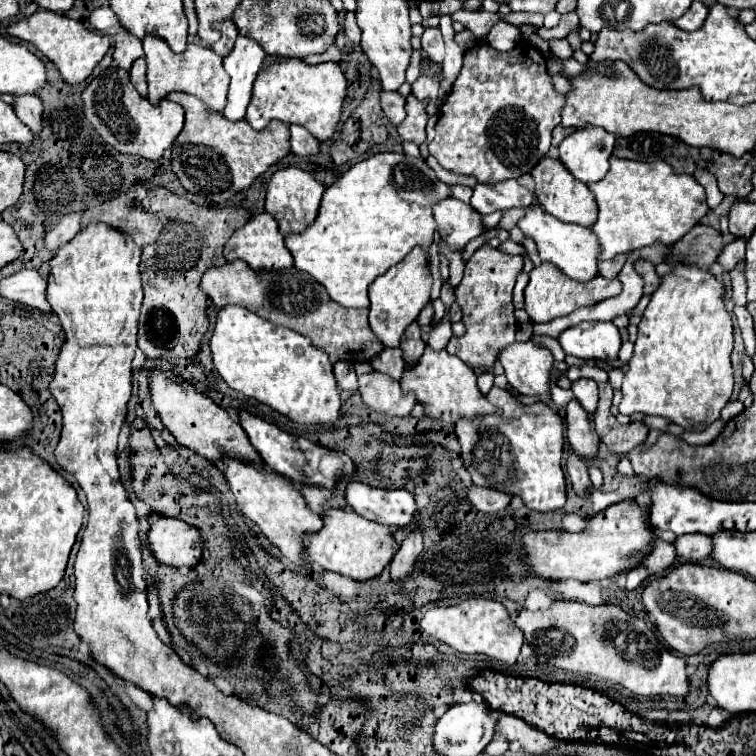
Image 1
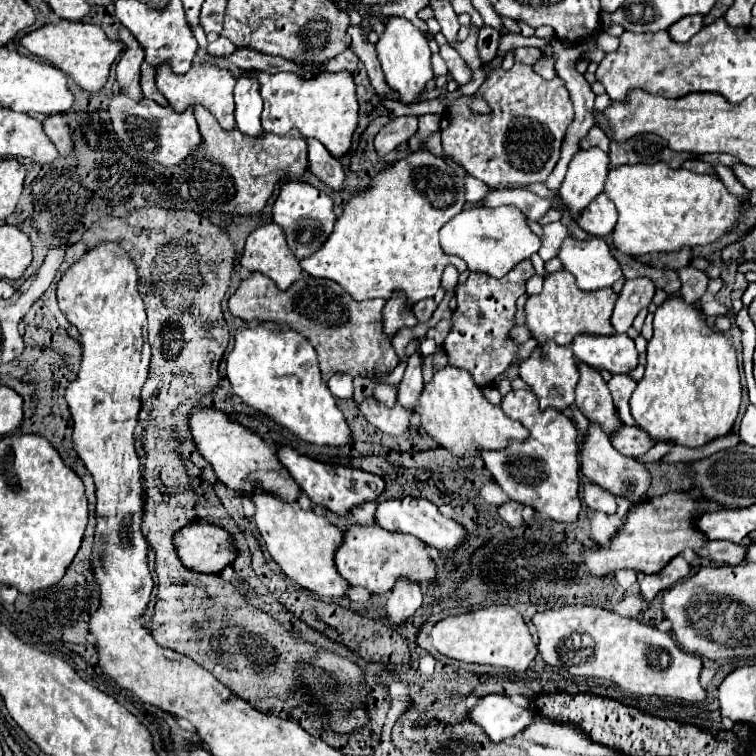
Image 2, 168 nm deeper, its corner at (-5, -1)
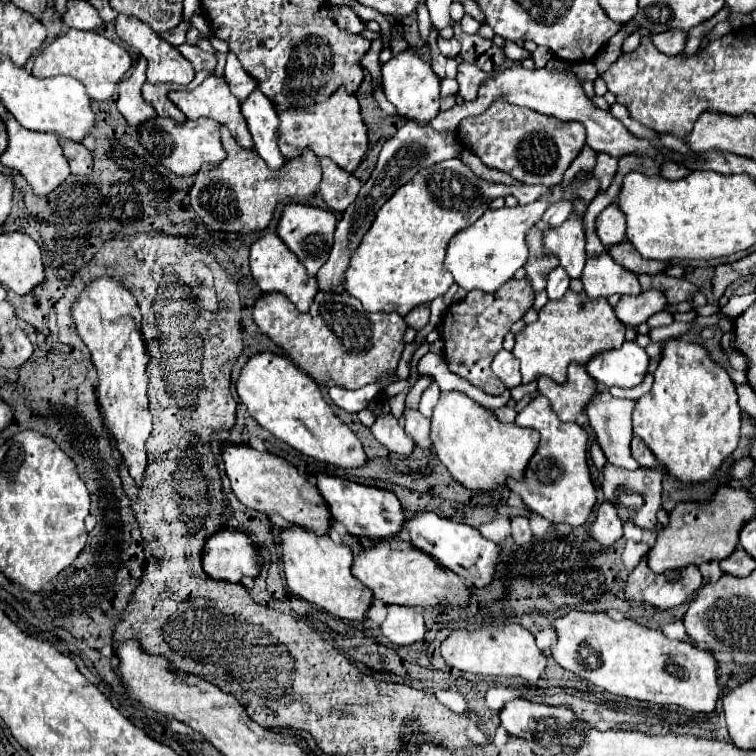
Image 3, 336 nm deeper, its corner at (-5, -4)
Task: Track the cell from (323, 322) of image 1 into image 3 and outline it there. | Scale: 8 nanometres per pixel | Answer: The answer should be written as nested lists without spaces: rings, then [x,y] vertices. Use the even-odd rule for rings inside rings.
[[[318,291],[306,313],[298,311],[286,295],[264,293],[252,305],[252,317],[262,333],[266,333],[298,367],[324,387],[338,385],[344,389],[360,389],[374,383],[386,373],[396,371],[406,347],[406,323],[398,313],[394,313],[392,335],[392,313],[370,313],[348,293]]]

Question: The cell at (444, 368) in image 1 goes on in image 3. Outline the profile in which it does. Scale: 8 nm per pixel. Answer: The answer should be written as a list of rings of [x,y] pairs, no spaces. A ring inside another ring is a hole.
[[[442,391],[432,413],[430,439],[436,457],[446,465],[450,475],[468,489],[480,493],[506,485],[506,477],[520,479],[538,447],[540,433],[516,423],[498,421],[494,411],[482,407],[460,391]]]

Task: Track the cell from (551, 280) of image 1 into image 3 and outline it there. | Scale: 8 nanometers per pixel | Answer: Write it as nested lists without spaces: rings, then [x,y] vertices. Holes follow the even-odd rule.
[[[568,289],[562,299],[550,299],[538,311],[538,321],[516,333],[516,345],[512,353],[520,361],[522,383],[530,383],[538,375],[548,375],[556,383],[564,383],[568,363],[576,361],[586,365],[596,353],[620,347],[624,343],[624,331],[626,327],[616,319],[614,309],[604,297],[588,299],[584,291],[576,293]]]

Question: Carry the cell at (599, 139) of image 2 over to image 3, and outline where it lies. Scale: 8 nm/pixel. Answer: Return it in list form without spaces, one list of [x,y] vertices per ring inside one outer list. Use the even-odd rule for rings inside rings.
[[[598,153],[596,155],[596,167],[594,167],[594,175],[598,177],[602,189],[606,189],[614,177],[618,169],[618,159],[616,157],[610,157],[610,155],[604,155],[604,153]]]

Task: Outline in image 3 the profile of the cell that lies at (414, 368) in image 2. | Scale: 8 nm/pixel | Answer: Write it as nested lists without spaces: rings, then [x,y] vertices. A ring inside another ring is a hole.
[[[404,409],[404,429],[406,433],[414,439],[416,445],[430,449],[432,441],[430,441],[430,419],[424,417],[418,409]]]

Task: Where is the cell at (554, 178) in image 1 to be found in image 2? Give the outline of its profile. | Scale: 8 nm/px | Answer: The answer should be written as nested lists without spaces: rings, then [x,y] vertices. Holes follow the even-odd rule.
[[[600,194],[594,202],[590,202],[584,214],[580,214],[578,226],[592,236],[608,236],[612,234],[616,220],[618,220],[618,212],[614,202],[610,202],[606,194]]]

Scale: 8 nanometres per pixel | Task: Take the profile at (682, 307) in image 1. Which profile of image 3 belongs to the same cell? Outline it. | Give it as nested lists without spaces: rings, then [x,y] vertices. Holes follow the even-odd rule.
[[[674,337],[662,341],[662,359],[654,371],[654,385],[650,393],[636,399],[632,421],[634,433],[650,447],[656,459],[666,465],[666,471],[684,483],[708,481],[722,465],[722,461],[736,449],[740,439],[738,395],[728,371],[716,365],[704,345]]]

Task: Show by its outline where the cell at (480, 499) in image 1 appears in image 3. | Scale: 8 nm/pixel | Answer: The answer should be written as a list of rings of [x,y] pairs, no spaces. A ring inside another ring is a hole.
[[[512,517],[512,537],[518,545],[522,543],[528,543],[530,537],[532,537],[532,531],[528,527],[528,519],[526,517]]]

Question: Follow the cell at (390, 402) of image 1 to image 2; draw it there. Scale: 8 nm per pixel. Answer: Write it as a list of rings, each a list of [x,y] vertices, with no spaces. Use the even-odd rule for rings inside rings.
[[[368,398],[366,402],[360,404],[360,410],[372,426],[376,426],[378,430],[382,430],[384,434],[390,434],[390,436],[400,436],[410,426],[412,412],[402,410],[402,406],[398,406],[398,404],[394,408],[386,408],[384,404],[376,402],[374,398]]]

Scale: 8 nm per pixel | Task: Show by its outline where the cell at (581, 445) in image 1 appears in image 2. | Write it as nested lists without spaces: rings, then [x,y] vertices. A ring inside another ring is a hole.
[[[590,424],[590,430],[584,438],[584,446],[582,446],[582,452],[580,452],[580,460],[582,460],[582,472],[590,482],[598,484],[600,488],[608,490],[614,496],[628,498],[634,504],[646,500],[646,492],[652,484],[650,472],[642,464],[638,464],[636,460],[618,454],[614,450],[614,446],[610,444],[610,438],[602,432],[602,428],[598,424]]]

